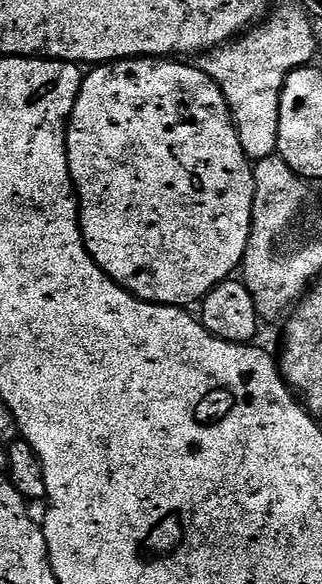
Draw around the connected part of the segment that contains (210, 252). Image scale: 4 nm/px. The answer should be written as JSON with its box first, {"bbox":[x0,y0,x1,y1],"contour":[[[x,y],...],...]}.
{"bbox":[66,58,254,308],"contour":[[[123,58],[117,62],[108,62],[98,64],[93,67],[94,70],[85,75],[82,80],[82,87],[78,93],[76,104],[70,113],[70,120],[66,124],[66,155],[68,156],[68,168],[70,169],[70,178],[74,181],[74,189],[78,200],[78,227],[82,230],[82,239],[92,256],[92,260],[98,267],[107,274],[116,284],[120,284],[129,294],[134,294],[142,298],[145,302],[155,302],[161,306],[181,306],[190,308],[201,303],[208,291],[216,288],[221,282],[227,281],[230,274],[239,269],[242,264],[242,258],[248,249],[248,236],[252,228],[252,204],[254,203],[254,167],[251,159],[247,158],[244,148],[238,139],[238,128],[234,124],[234,119],[230,116],[230,106],[226,103],[226,96],[222,92],[222,87],[214,83],[214,79],[209,78],[205,72],[197,65],[185,66],[182,60],[163,60],[161,58]]]}

